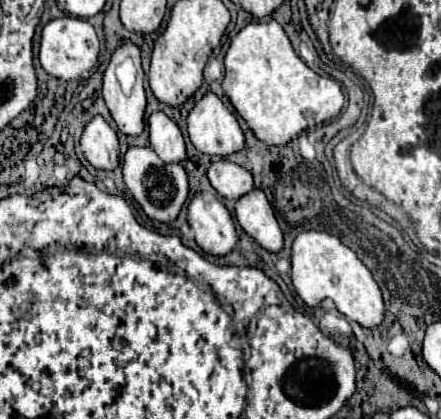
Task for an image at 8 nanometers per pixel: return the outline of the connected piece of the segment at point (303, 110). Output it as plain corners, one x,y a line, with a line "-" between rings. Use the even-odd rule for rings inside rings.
275,19
259,21
259,23
247,23
231,39
231,45
223,57
223,63
225,63
225,79
223,79
225,95
233,103
235,111
249,125
253,135
267,145
287,145
293,137
297,137
307,127
335,119
343,107
345,99
343,99
339,83
335,79
321,77
315,71
311,71
299,59
289,37
285,35
283,27

